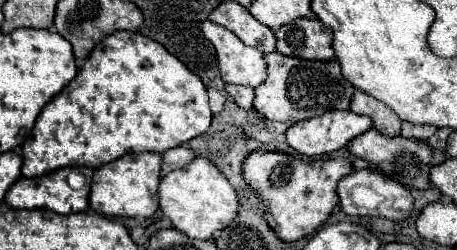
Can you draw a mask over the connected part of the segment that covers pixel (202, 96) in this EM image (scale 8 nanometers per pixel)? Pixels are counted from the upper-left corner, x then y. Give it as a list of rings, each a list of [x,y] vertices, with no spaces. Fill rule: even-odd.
[[[120,31],[104,39],[96,51],[90,53],[78,75],[42,109],[36,125],[22,145],[22,175],[42,177],[62,167],[102,167],[126,153],[156,151],[180,147],[190,139],[202,135],[210,127],[208,91],[198,75],[192,75],[188,67],[168,53],[160,43],[134,31]]]

